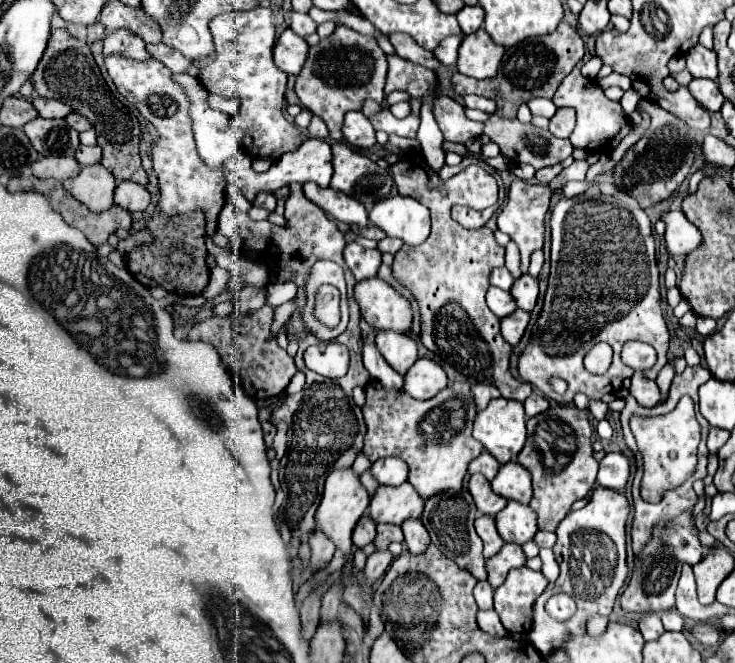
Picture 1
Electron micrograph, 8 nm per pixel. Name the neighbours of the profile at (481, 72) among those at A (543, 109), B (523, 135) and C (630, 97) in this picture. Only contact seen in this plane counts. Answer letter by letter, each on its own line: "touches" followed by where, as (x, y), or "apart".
A: apart
B: apart
C: apart

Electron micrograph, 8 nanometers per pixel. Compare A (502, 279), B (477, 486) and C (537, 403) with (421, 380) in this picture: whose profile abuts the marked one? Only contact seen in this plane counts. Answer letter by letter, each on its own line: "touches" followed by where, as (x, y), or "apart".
A: apart
B: apart
C: apart

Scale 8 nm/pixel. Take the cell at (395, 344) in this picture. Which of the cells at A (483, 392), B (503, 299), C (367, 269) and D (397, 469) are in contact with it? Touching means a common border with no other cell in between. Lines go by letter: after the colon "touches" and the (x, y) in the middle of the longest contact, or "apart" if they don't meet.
A: apart
B: apart
C: apart
D: apart

